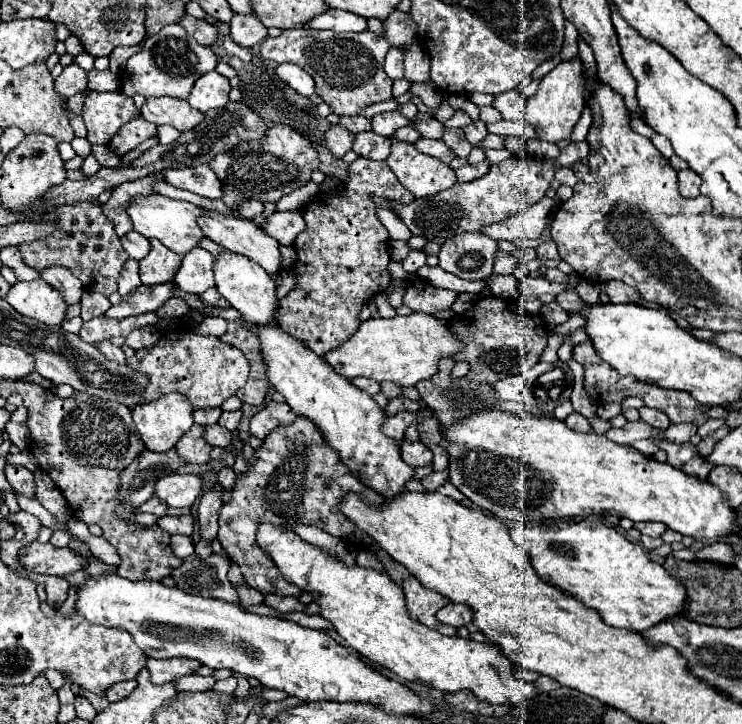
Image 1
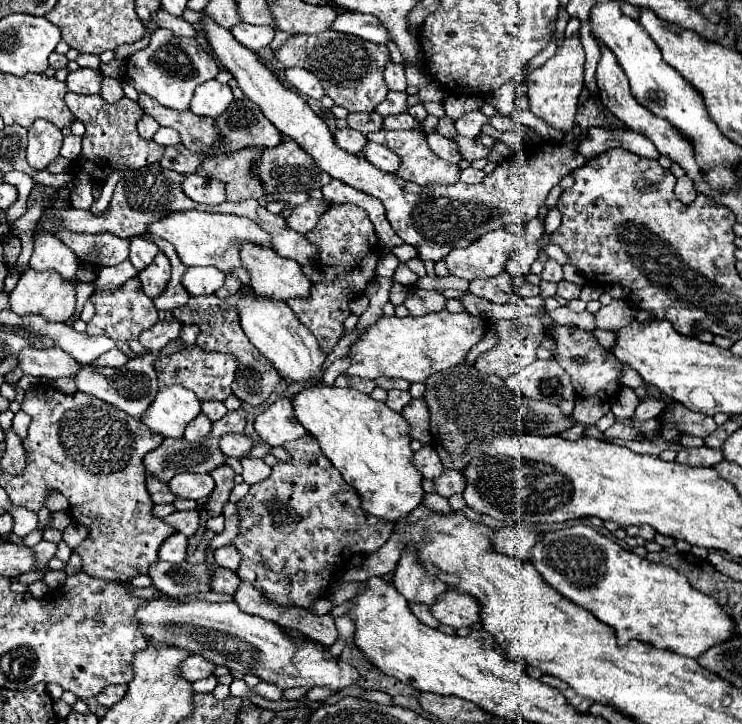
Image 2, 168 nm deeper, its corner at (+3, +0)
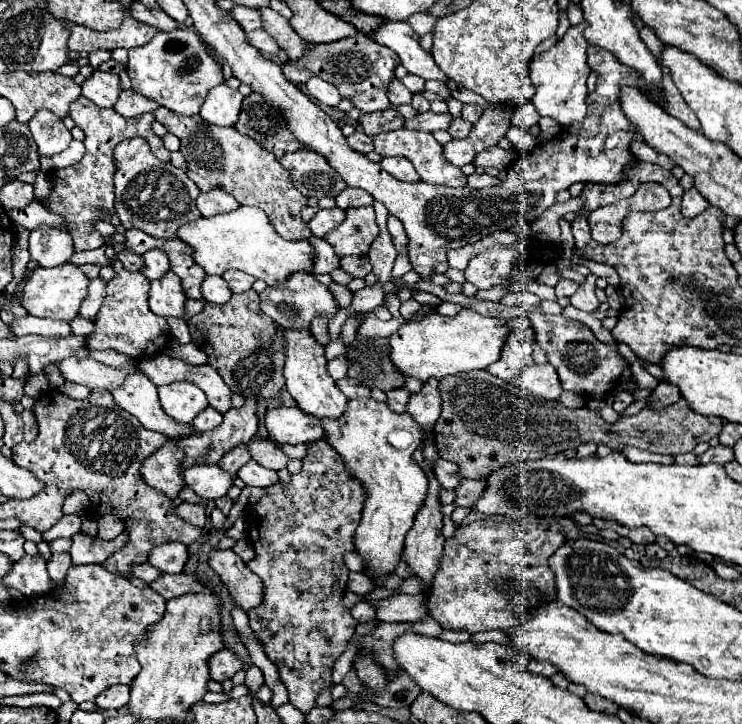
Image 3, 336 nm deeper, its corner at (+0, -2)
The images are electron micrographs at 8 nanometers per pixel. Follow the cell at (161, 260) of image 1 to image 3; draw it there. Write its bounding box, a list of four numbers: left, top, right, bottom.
[150,272,186,318]

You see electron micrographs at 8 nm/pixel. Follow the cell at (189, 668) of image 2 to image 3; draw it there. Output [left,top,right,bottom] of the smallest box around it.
[208,648,244,682]

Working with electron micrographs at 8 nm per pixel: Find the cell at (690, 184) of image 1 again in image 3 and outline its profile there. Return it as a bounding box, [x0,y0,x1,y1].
[682,190,710,218]

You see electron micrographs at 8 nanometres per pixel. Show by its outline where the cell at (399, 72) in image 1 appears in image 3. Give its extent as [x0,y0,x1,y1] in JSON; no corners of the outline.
[388,80,412,106]

